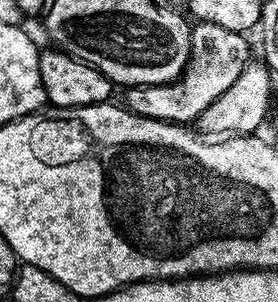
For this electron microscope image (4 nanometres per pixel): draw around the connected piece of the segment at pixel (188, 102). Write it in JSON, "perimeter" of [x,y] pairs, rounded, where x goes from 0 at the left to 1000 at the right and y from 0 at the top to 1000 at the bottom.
{"perimeter":[[[709,76],[691,93],[691,175],[676,185],[676,222],[665,225],[658,252],[644,265],[619,268],[615,278],[522,278],[514,285],[475,285],[457,295],[442,341],[460,368],[478,371],[489,384],[522,384],[543,397],[583,397],[673,414],[680,404],[716,401],[727,364],[784,325],[784,311],[802,311],[809,298],[827,298],[827,285],[853,268],[878,222],[899,202],[892,182],[892,146],[878,136],[881,123],[860,106],[831,106],[781,79]]]}

